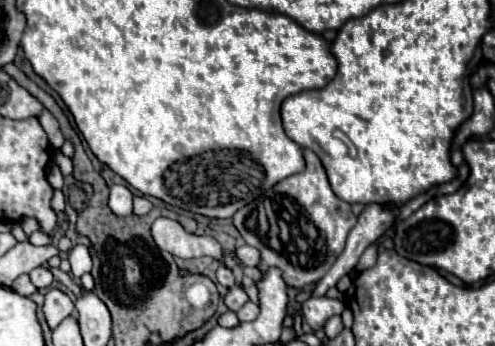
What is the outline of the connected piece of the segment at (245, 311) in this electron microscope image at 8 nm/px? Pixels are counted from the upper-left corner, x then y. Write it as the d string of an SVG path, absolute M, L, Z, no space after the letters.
M247 302L247 304L237 312L237 318L239 318L241 322L251 322L251 320L255 320L255 318L257 318L257 312L259 312L257 304Z

